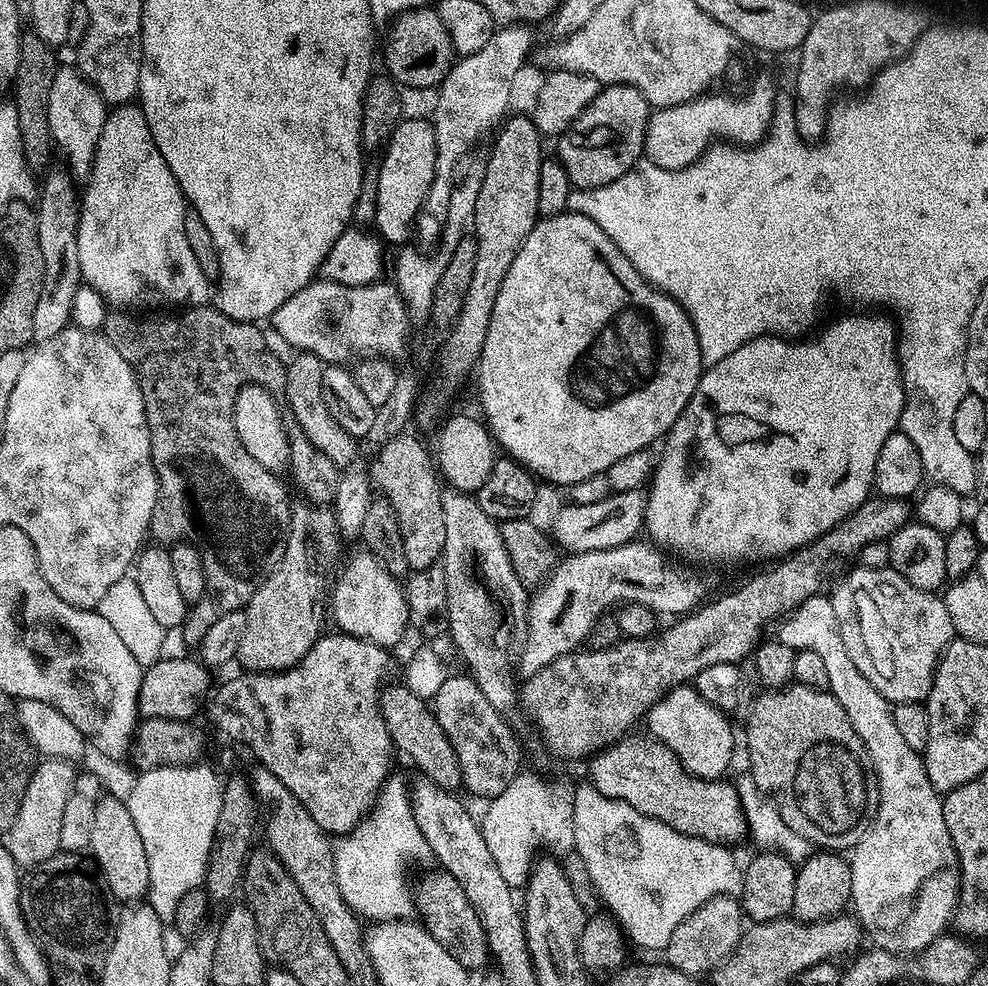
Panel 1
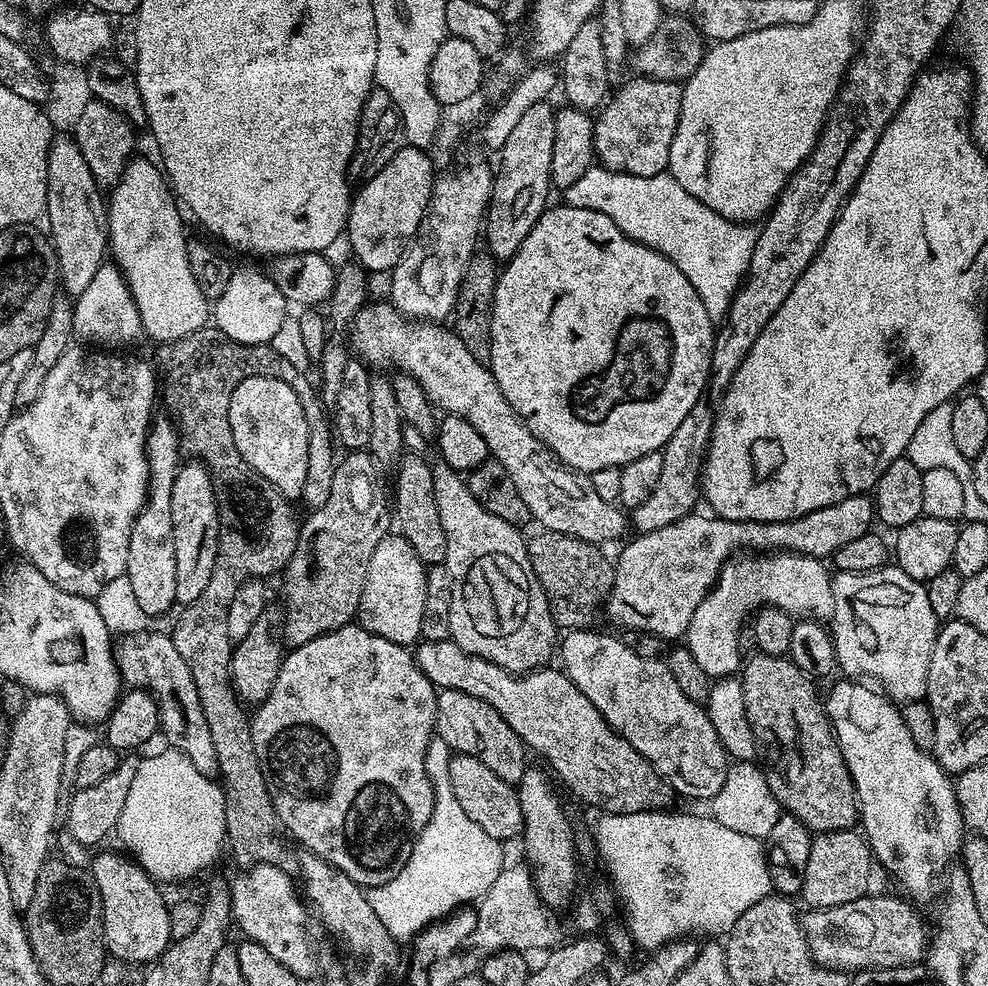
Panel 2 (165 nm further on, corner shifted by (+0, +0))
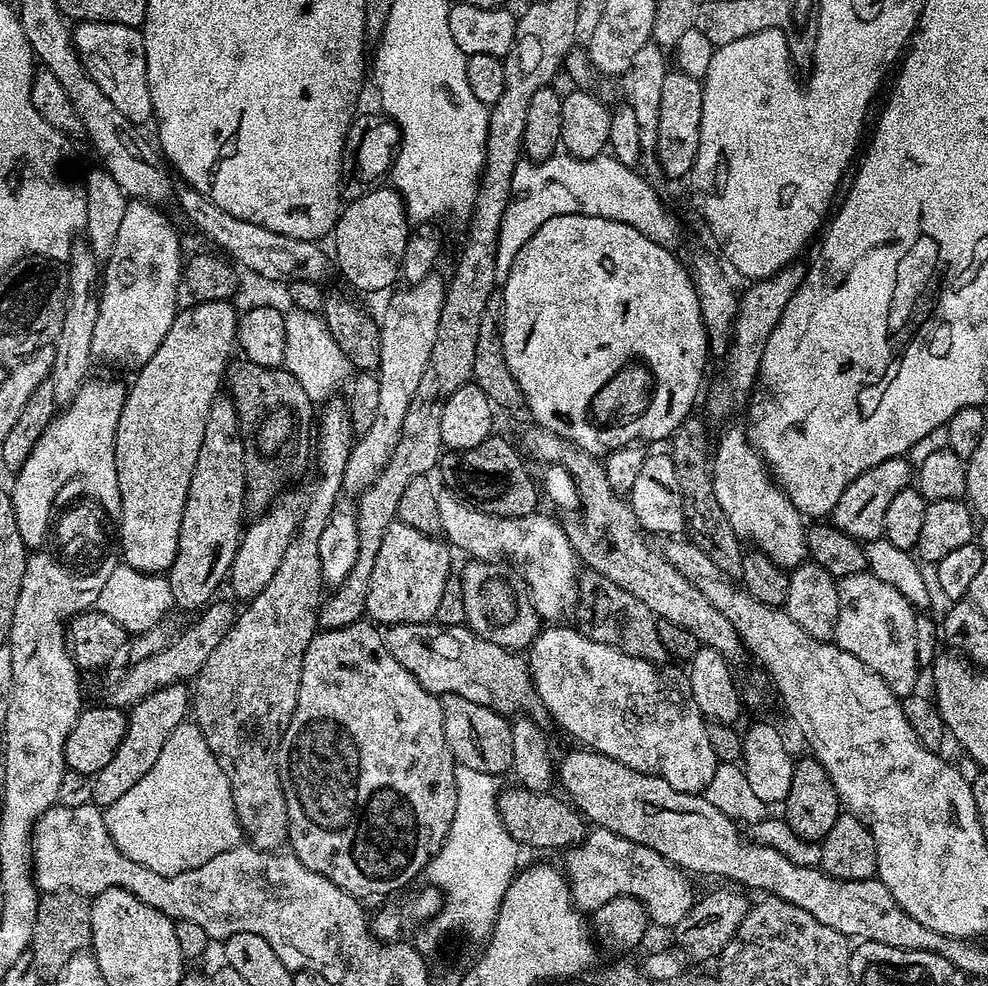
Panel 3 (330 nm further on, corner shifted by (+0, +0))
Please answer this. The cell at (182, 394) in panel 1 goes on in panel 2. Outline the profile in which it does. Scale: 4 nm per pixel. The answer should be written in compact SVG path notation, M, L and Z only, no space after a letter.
M205 326L197 330L194 334L190 334L186 338L181 340L175 340L173 344L163 345L159 349L160 351L160 364L164 367L164 376L162 372L162 388L163 394L162 398L168 402L168 408L172 413L170 413L171 419L176 425L176 430L180 434L180 446L181 449L189 457L195 458L201 462L206 462L208 465L208 472L212 475L212 483L216 485L216 508L220 511L220 541L218 542L218 558L214 562L214 574L210 574L210 586L206 586L206 590L202 590L200 597L195 600L192 604L185 604L179 609L180 617L176 620L176 625L170 628L170 635L174 646L178 650L178 654L182 654L182 662L186 662L186 666L190 666L190 674L194 678L194 686L198 686L198 698L200 699L200 705L202 706L202 714L206 714L206 726L210 726L210 738L214 741L214 754L216 755L216 766L218 769L219 779L222 781L222 787L224 789L224 805L226 806L226 830L224 835L226 837L227 847L230 849L232 847L232 856L234 859L240 863L239 867L241 869L247 870L253 868L255 864L269 864L270 866L278 866L278 870L287 872L289 874L299 873L300 870L300 858L299 855L294 851L291 852L288 849L289 841L285 839L282 835L282 825L278 814L276 813L276 807L272 801L272 795L268 789L268 783L266 778L262 774L262 766L258 762L258 754L254 754L254 738L252 737L252 722L249 713L246 711L245 705L242 703L239 696L236 694L236 687L232 684L232 650L234 647L234 642L229 638L228 631L226 630L226 614L228 613L228 607L230 602L234 598L234 594L238 594L238 590L245 582L248 580L255 580L257 578L269 578L279 573L286 565L290 562L290 558L294 554L296 549L296 543L300 537L300 524L298 520L292 517L292 512L290 509L289 501L284 499L284 495L279 492L266 478L262 478L258 473L252 471L252 467L248 465L242 458L242 454L238 454L238 446L234 446L234 434L230 434L230 394L234 394L234 386L238 386L238 382L242 382L242 378L250 378L251 376L269 376L270 378L278 378L282 382L286 382L294 390L294 394L298 394L298 398L304 402L304 417L308 423L308 469L306 470L306 482L304 483L304 495L302 497L303 503L306 502L309 505L309 509L315 510L320 508L326 502L326 498L330 498L330 490L334 486L334 474L336 473L336 465L338 463L338 453L337 445L334 443L334 430L330 425L330 416L328 416L324 411L326 411L325 405L322 403L321 397L317 395L318 388L315 383L312 384L307 379L309 378L305 373L299 372L294 365L290 362L286 362L286 358L282 358L282 354L278 354L278 350L274 350L271 344L243 344L242 342L234 342L234 338L230 338L226 334L222 334L220 329L215 326Z

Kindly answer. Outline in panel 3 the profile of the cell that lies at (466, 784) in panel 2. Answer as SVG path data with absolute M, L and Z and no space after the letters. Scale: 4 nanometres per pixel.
M523 786L515 787L505 787L496 797L496 805L506 830L514 837L517 844L525 849L560 848L559 850L567 850L584 841L585 817L581 816L567 799L559 800L558 797L552 796L553 794L531 792Z

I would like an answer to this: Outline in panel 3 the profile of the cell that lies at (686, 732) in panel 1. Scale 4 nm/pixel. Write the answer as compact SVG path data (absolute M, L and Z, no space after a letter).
M552 624L541 629L539 635L535 637L528 648L529 672L532 675L532 682L549 717L551 718L552 716L570 735L584 743L581 745L591 751L600 752L606 757L614 758L616 761L622 762L623 765L646 773L648 776L662 778L666 782L670 782L670 786L674 786L674 790L679 792L703 793L704 787L710 782L710 778L714 778L714 770L718 761L706 736L707 723L694 702L692 688L689 686L687 679L681 673L679 676L676 672L667 672L667 667L654 665L648 660L627 655L617 648L616 645L600 643L597 640L590 639L581 631L579 633L574 628L562 625Z

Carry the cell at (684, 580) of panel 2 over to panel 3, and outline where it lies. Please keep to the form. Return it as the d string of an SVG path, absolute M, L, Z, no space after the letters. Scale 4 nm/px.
M895 456L886 462L878 462L866 474L854 478L854 482L844 485L842 498L830 509L830 523L838 530L850 534L850 538L867 542L884 535L886 526L886 510L890 501L898 495L898 490L909 487L914 476L914 468L904 456Z

